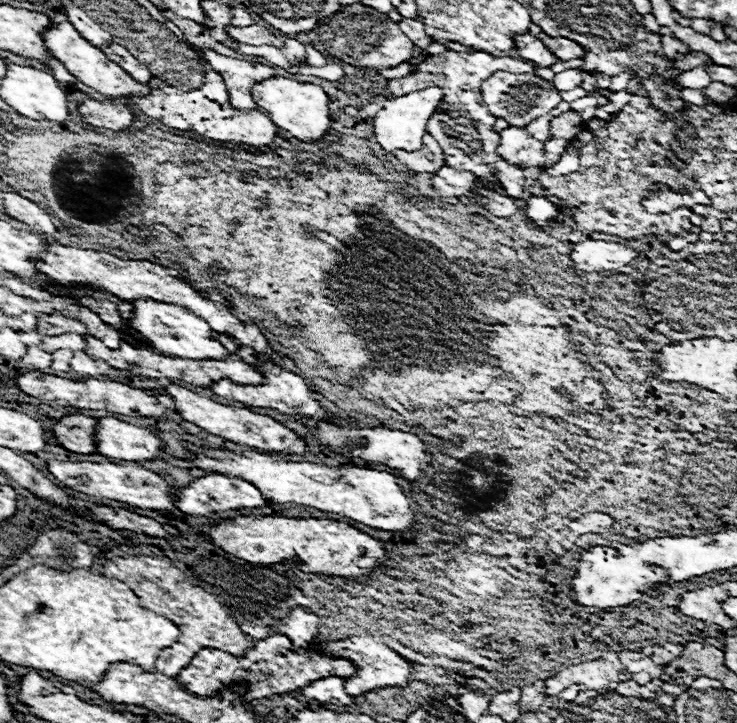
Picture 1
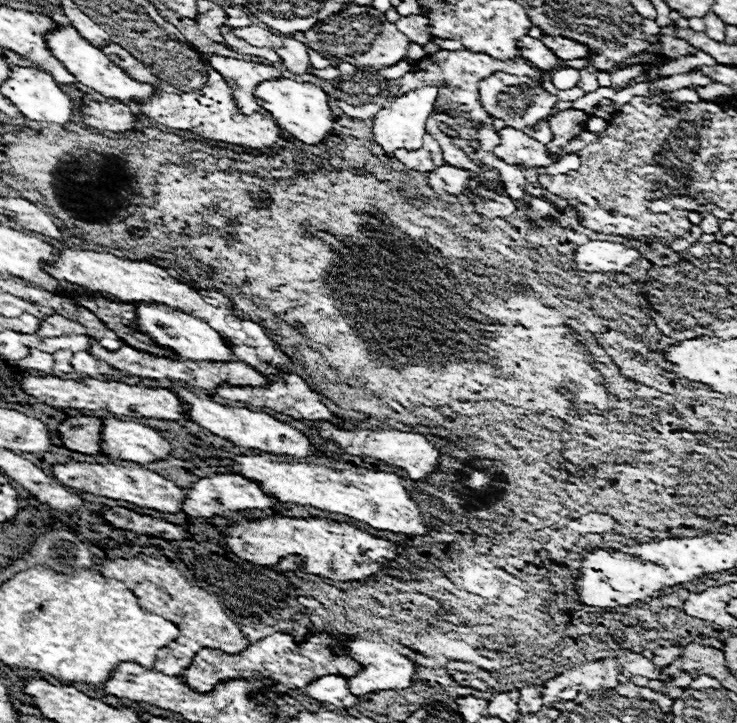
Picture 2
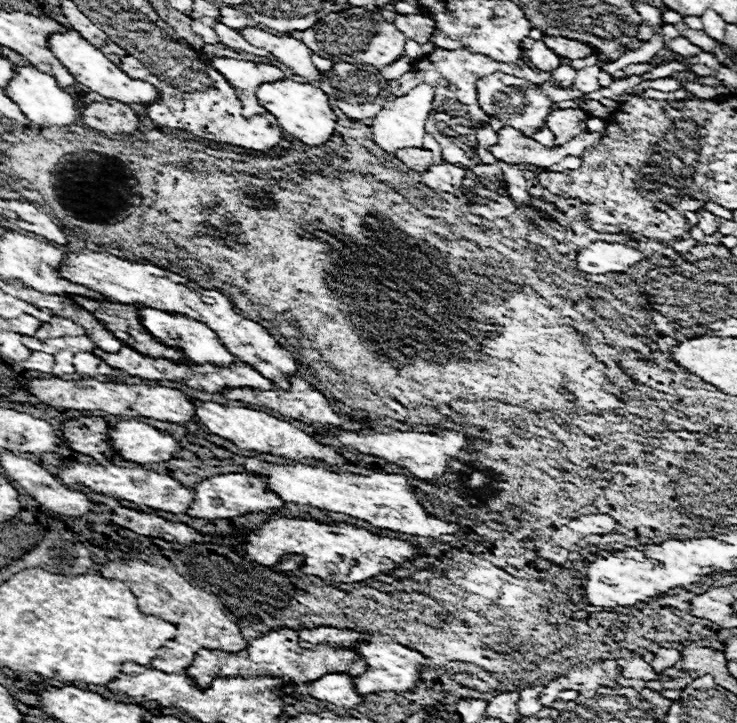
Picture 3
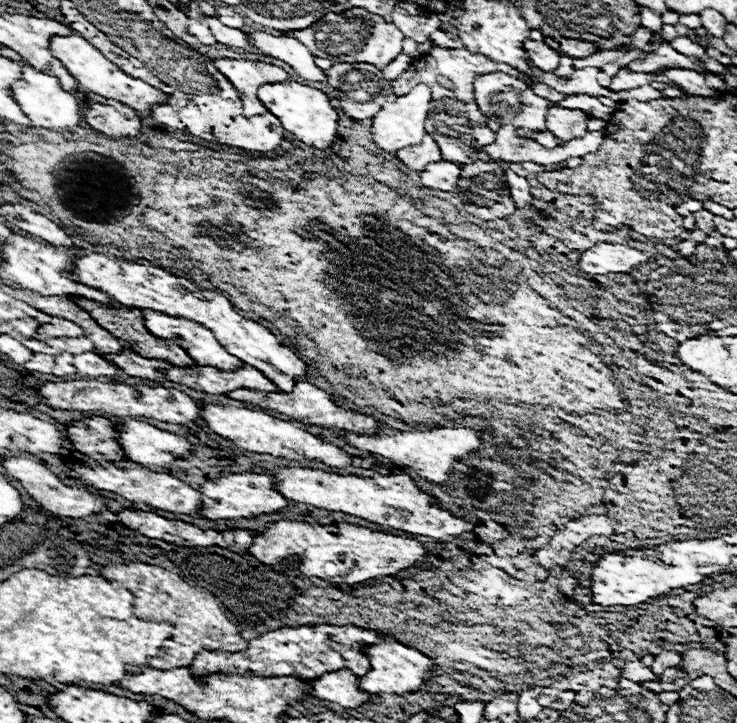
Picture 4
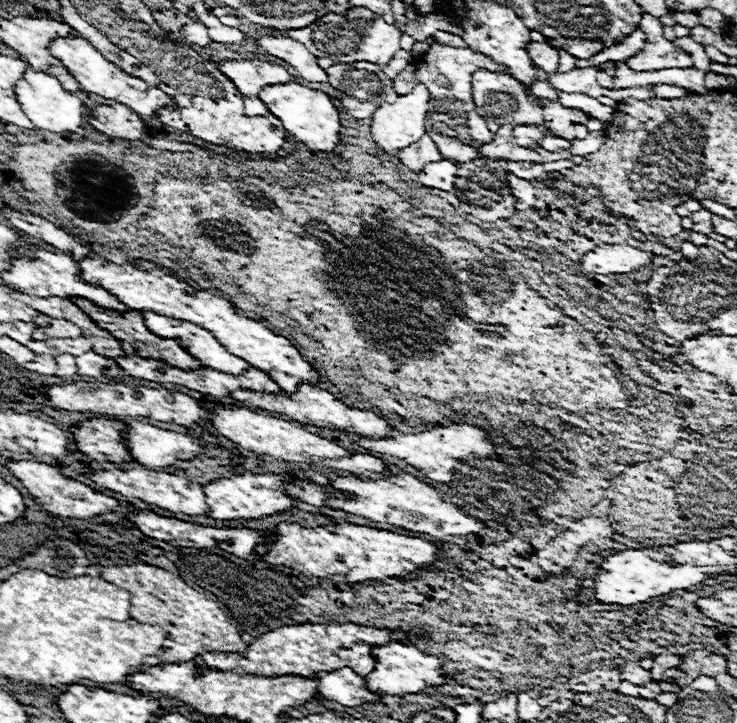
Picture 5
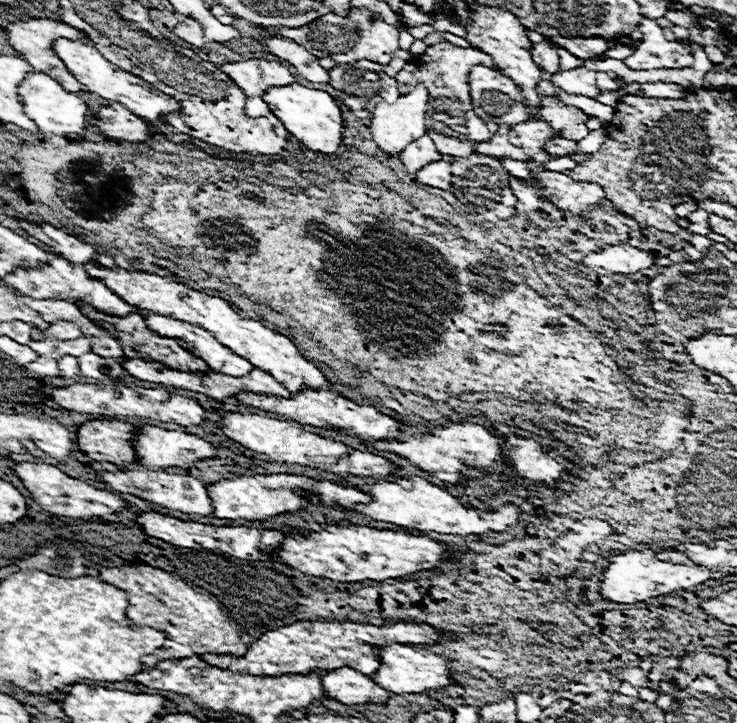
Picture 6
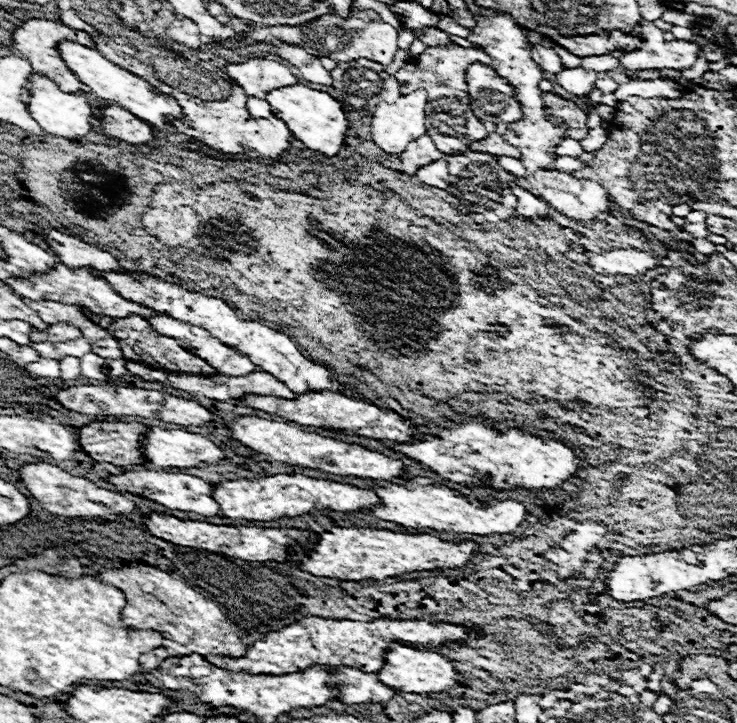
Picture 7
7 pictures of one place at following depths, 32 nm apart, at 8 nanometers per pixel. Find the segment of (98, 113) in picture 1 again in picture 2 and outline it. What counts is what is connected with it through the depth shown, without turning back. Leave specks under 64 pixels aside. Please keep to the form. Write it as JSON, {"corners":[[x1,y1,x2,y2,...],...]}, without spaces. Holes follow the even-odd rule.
{"corners":[[88,100,80,106,82,122,110,132,126,132,136,124,136,116,122,102,94,102]]}

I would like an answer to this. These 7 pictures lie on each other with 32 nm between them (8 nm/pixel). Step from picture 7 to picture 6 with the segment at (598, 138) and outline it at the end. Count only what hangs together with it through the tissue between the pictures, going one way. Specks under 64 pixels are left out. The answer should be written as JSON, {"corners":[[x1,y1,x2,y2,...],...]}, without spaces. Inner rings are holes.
{"corners":[[604,128,590,130,590,134,584,140,576,142,578,154,592,154,592,152,596,152,604,144,604,140,606,140,606,130]]}

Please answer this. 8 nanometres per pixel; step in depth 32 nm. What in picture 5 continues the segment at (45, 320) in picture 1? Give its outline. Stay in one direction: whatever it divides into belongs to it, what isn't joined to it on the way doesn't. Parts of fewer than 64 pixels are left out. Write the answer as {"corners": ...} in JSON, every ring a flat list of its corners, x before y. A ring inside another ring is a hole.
{"corners":[[52,320,48,326,44,328,36,328,32,338,34,340,46,340,46,338,76,338,82,336,82,330,68,322,68,320]]}

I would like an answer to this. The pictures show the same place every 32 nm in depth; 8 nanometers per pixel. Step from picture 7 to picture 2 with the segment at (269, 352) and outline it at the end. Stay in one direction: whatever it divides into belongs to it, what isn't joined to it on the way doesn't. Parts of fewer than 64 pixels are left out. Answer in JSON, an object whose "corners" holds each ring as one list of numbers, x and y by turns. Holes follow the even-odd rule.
{"corners":[[58,248,60,256,56,262,46,264,46,272,50,272,56,280,66,280,84,288,92,288,92,292,104,292,104,296,114,296,124,302,136,302,136,300,152,300,154,304,172,304,172,308,180,308,182,312,192,312,192,316,200,316,210,328,214,328,222,338,226,338,234,348,238,360,244,360,246,364,252,364,252,368,264,372,272,372,272,368,288,370,290,358,280,352,274,342,264,334,264,328,250,322,240,320,232,312,232,302,222,296,220,292,208,292,208,290,196,290,172,268,162,268,150,262,136,262,136,260,122,260,108,252,94,252,94,250,76,250,76,248]]}

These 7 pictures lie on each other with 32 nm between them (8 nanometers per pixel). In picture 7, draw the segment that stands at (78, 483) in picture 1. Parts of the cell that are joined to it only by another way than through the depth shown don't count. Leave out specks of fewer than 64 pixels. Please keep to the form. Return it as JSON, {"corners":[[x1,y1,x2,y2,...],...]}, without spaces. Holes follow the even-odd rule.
{"corners":[[142,470,142,472,122,472,122,474,108,474,108,480,116,486,118,492,130,492,140,498,158,502,166,508,172,510,182,510,182,512,194,512,200,516,216,516,218,506,212,498,212,484,188,476,188,474,168,474,168,472,154,472,154,470]]}

